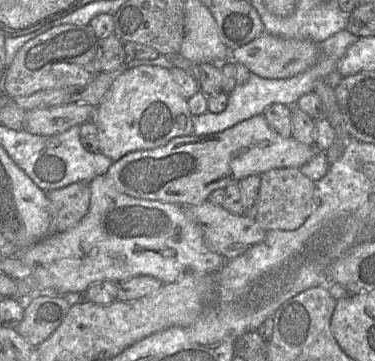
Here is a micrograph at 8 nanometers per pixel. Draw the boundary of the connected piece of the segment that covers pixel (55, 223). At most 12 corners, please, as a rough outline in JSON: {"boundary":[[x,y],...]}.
{"boundary":[[88,182],[46,194],[50,233],[74,227],[89,210]]}

